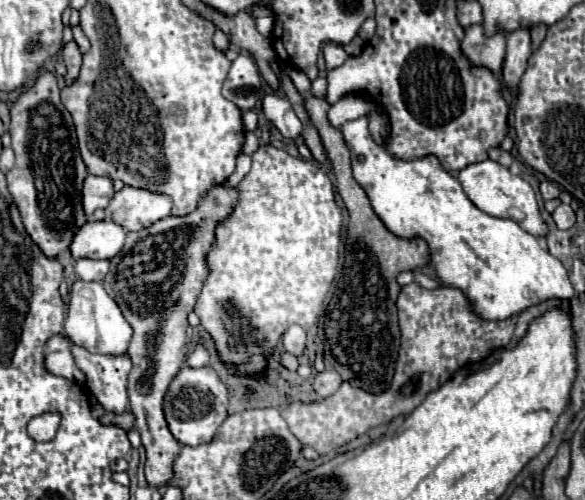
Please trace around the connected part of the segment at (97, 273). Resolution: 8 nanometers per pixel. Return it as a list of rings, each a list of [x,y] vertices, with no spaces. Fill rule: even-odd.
[[[78,259],[76,261],[76,275],[82,281],[102,281],[108,273],[108,261],[94,261],[94,259]]]

